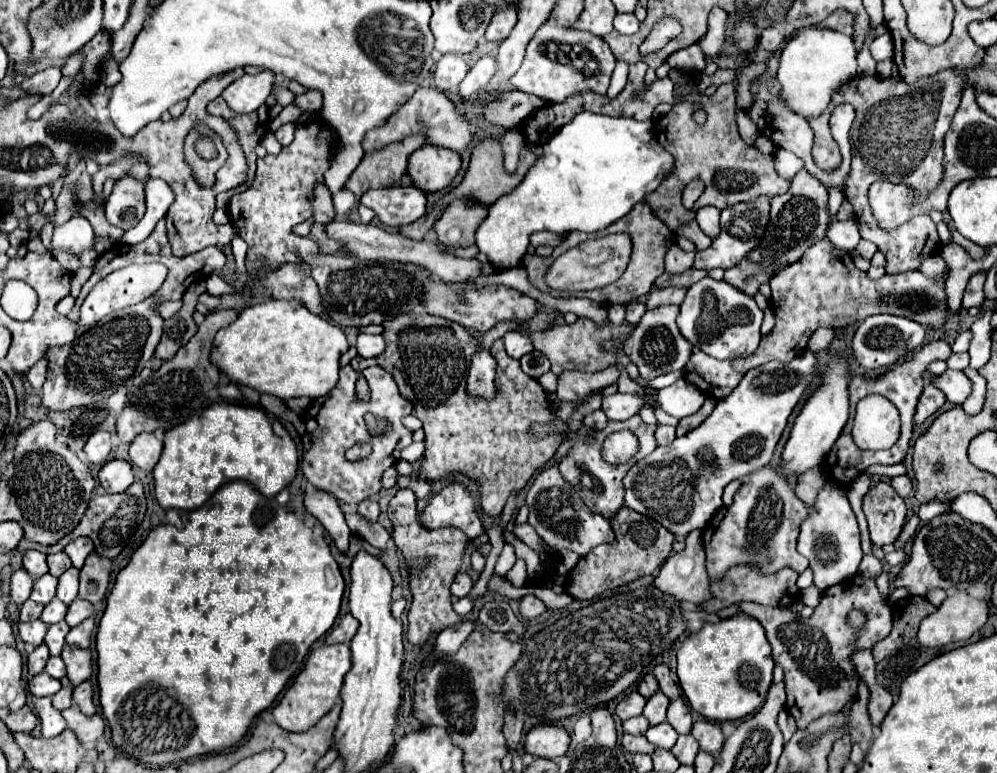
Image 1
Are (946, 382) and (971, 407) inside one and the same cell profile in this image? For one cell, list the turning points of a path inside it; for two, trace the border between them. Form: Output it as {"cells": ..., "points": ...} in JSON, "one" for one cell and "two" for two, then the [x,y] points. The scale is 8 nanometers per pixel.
{"cells":"two","points":[[961,406],[971,396],[972,393],[972,381],[971,379],[969,379],[969,376],[964,372],[964,370]]}

